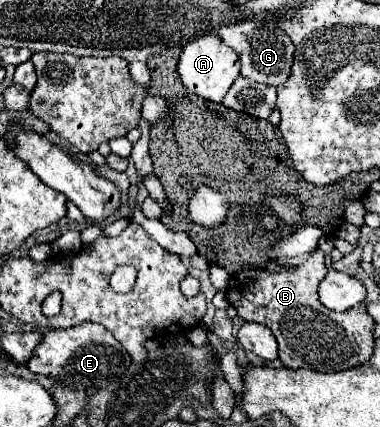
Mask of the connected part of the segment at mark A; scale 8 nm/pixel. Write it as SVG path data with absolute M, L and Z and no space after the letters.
M204 35L184 47L180 61L178 61L178 75L180 75L182 85L190 93L194 93L206 101L222 103L230 85L240 75L240 61L238 61L238 55L232 49L228 49L218 35Z

